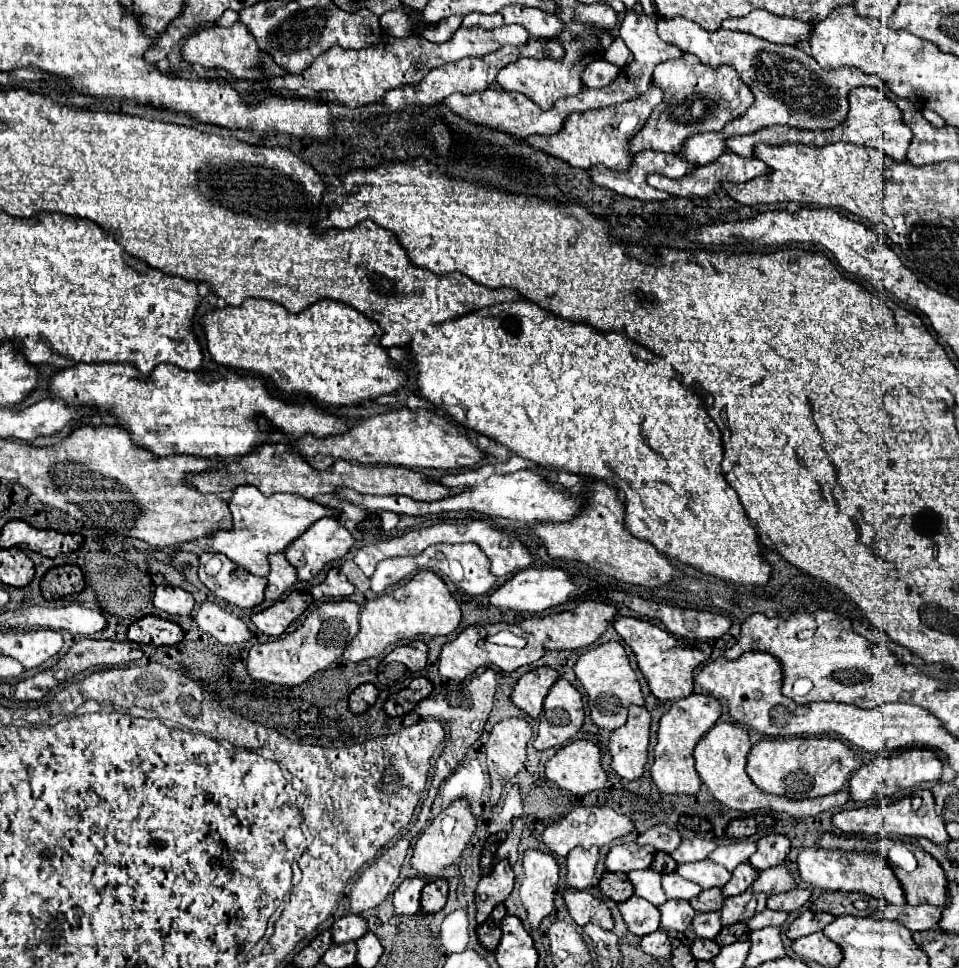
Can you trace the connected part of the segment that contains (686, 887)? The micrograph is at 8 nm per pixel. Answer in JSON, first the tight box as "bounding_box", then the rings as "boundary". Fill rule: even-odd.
{"bounding_box":[662,872,702,900],"boundary":[[[676,872],[662,876],[662,886],[664,886],[666,896],[676,898],[676,900],[690,900],[702,892],[702,886],[678,876]]]}

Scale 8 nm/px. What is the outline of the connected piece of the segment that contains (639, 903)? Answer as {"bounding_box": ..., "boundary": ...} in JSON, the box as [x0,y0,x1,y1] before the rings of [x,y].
{"bounding_box":[618,896,660,936],"boundary":[[[632,896],[630,900],[618,904],[624,922],[628,924],[630,932],[634,932],[636,936],[646,936],[654,930],[658,930],[660,926],[660,914],[658,908],[638,896]]]}

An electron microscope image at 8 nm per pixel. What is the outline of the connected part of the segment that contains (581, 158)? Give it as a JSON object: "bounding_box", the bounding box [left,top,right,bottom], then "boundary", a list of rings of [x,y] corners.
{"bounding_box":[528,86,664,170],"boundary":[[[650,86],[650,90],[646,94],[634,98],[634,100],[606,106],[600,110],[568,114],[564,128],[558,134],[554,134],[554,136],[534,134],[528,138],[528,144],[536,150],[546,152],[548,156],[564,160],[576,168],[590,168],[590,166],[602,164],[612,170],[628,170],[630,162],[632,162],[632,154],[628,152],[628,142],[646,124],[654,106],[658,106],[662,100],[664,100],[662,88]]]}

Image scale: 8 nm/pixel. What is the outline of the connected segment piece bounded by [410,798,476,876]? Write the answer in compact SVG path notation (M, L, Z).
M464 798L452 802L438 818L432 820L432 824L418 838L418 842L414 846L414 856L410 860L412 868L416 868L416 872L420 876L438 874L442 868L450 866L454 860L460 858L464 846L468 844L468 840L474 834L474 828L476 828L476 818L474 818L474 814L470 810L470 804Z

